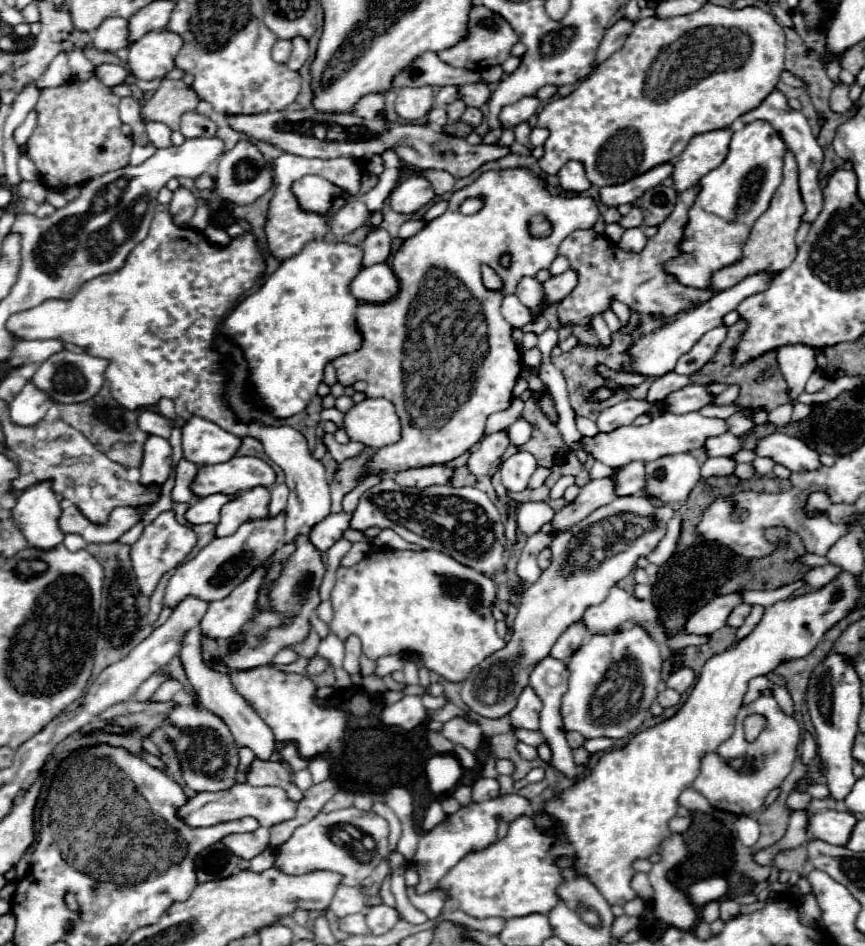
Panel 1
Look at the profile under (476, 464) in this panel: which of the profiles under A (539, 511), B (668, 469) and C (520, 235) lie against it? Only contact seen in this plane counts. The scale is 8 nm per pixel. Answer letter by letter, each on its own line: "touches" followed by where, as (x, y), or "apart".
A: apart
B: apart
C: touches (477, 443)

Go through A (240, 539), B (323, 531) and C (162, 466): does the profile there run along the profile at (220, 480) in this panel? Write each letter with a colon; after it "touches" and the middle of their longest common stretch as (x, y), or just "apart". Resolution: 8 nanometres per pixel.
A: apart
B: apart
C: apart

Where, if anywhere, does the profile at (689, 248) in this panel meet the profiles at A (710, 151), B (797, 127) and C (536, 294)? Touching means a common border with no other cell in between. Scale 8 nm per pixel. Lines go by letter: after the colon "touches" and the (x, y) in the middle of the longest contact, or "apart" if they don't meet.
A: touches (724, 157)
B: touches (772, 126)
C: apart

